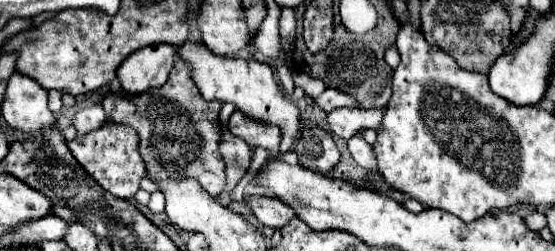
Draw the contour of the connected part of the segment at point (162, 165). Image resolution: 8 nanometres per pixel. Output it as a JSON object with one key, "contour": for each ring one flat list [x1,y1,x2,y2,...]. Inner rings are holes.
{"contour":[[183,60,175,62,163,86,151,88,143,94,111,92,103,98,101,106,107,114,107,120,127,124,137,130,139,152,147,164,147,174,151,180,197,178,207,192,223,192,225,164,219,152,219,136,223,134,219,112,223,104,201,98]]}

